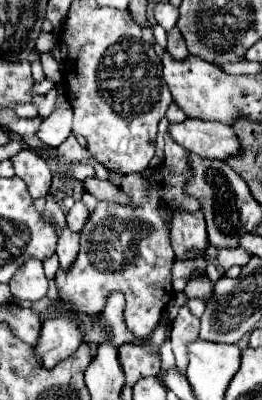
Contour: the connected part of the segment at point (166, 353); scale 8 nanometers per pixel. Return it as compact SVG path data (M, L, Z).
M166 337L162 346L160 347L160 358L161 358L161 371L156 376L160 381L164 381L164 373L173 368L176 365L175 356L173 354L170 339Z

